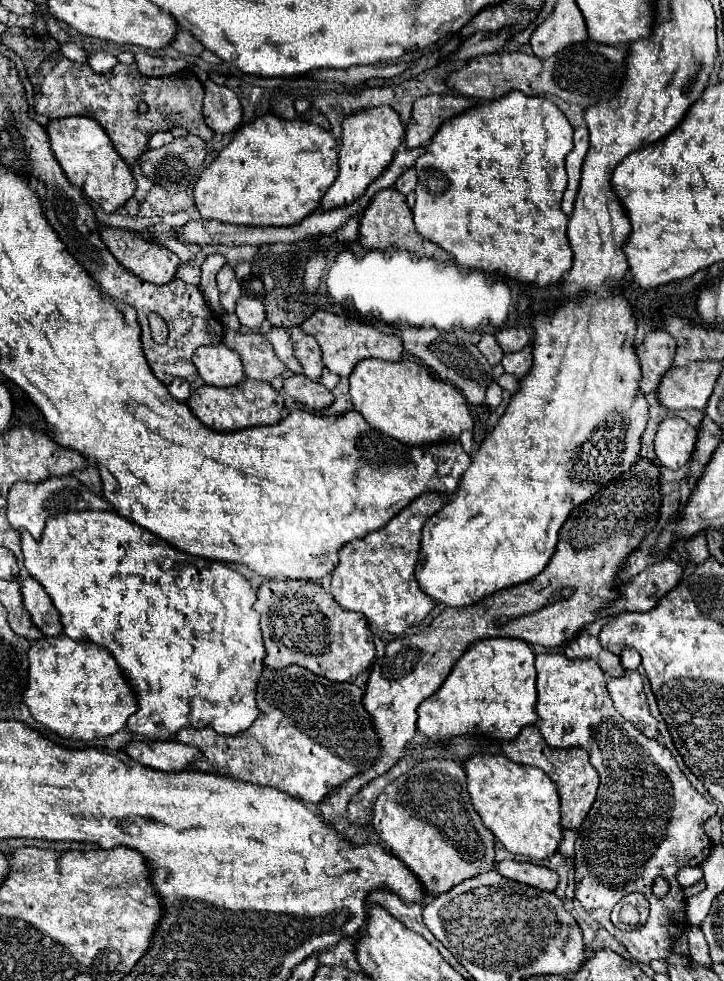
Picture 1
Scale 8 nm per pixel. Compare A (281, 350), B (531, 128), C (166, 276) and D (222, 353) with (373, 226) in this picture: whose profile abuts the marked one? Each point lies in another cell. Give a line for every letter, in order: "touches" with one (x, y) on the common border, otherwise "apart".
A: apart
B: touches (424, 236)
C: apart
D: apart

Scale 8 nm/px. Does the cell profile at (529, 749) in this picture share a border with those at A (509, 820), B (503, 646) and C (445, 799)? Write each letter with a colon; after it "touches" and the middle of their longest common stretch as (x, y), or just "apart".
A: touches (545, 774)
B: touches (517, 733)
C: apart

